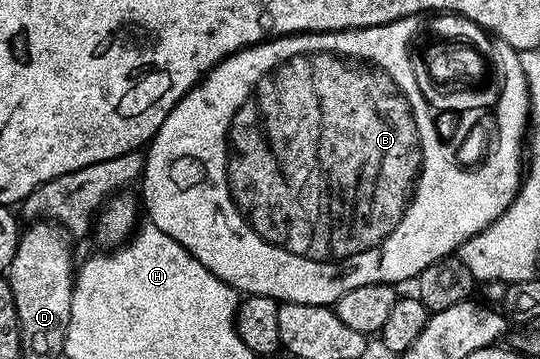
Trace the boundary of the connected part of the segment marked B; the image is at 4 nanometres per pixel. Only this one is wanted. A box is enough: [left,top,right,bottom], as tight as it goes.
[140,17,524,307]

